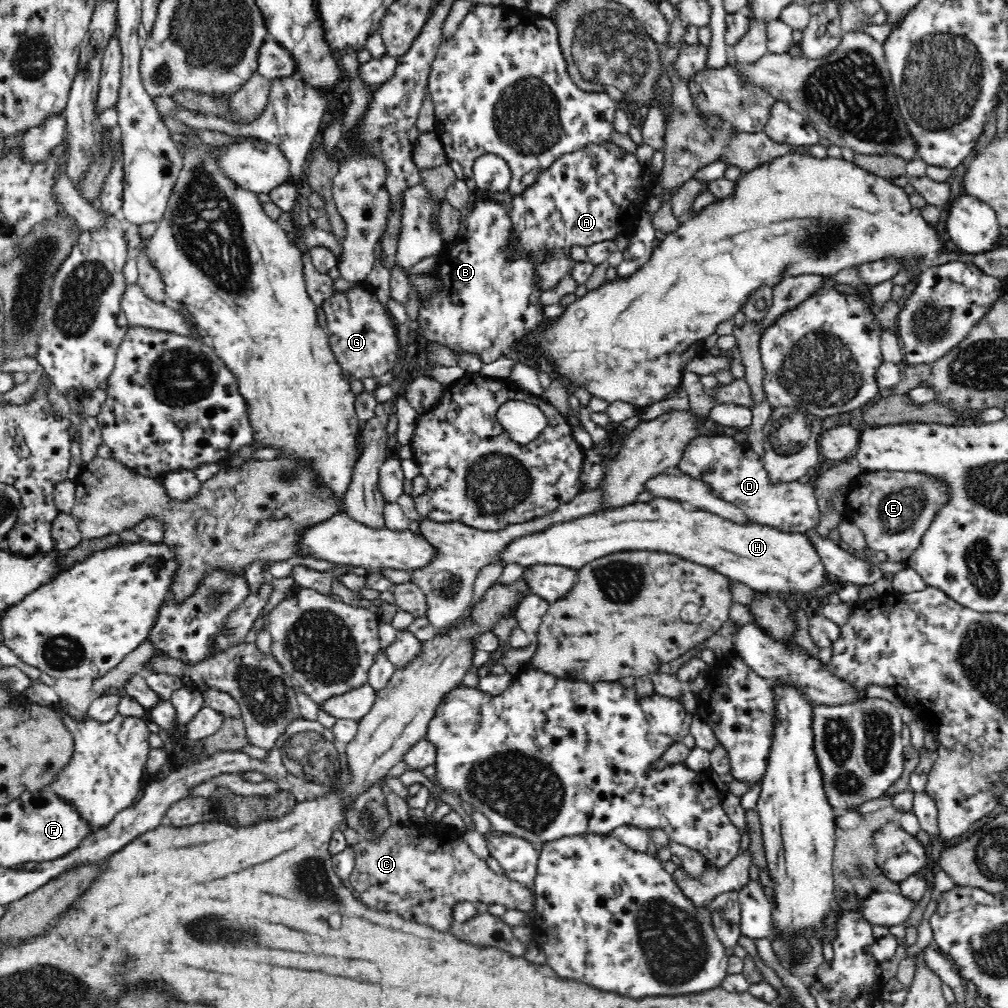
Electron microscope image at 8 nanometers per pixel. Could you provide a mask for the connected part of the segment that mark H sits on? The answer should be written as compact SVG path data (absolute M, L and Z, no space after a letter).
M654 497L651 502L644 504L629 503L622 507L606 509L579 519L556 523L536 533L516 537L498 550L490 558L490 562L500 562L502 566L518 564L524 568L535 564L556 565L576 571L593 560L622 550L674 553L690 562L708 567L730 581L740 581L750 588L775 591L787 597L803 596L818 600L823 593L831 590L825 564L804 533L776 532L772 528L758 526L756 523L752 526L739 526L716 514L697 508L687 509L681 504L675 504L673 500L662 497Z

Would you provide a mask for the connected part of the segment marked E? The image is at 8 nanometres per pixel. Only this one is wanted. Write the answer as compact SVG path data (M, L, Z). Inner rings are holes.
M863 471L850 482L842 500L844 520L852 522L868 542L869 549L885 552L891 562L906 562L921 547L934 519L954 500L953 482L944 477L914 471Z

